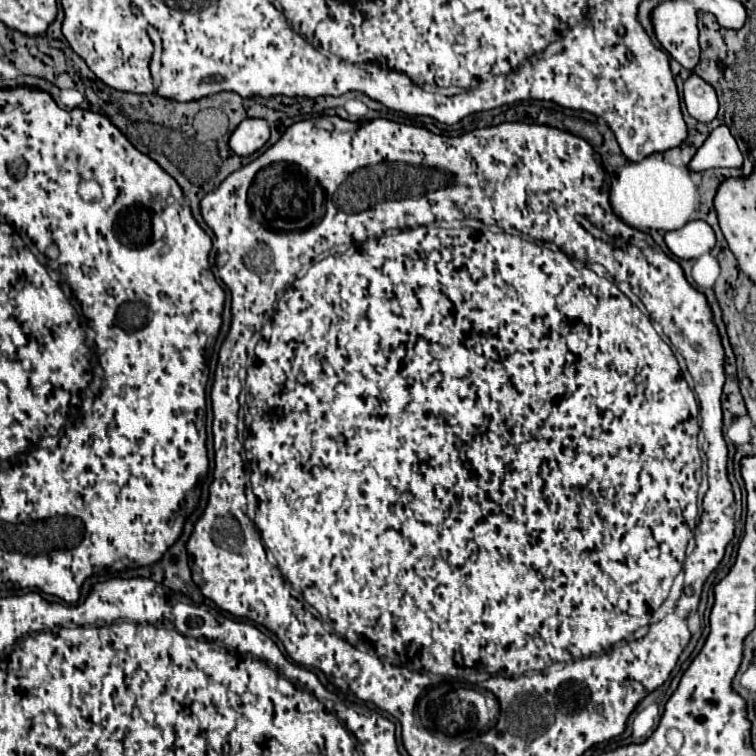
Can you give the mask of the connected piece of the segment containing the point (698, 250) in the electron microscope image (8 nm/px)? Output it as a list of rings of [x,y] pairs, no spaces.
[[[690,221],[682,229],[666,233],[664,241],[672,251],[672,255],[676,255],[678,259],[696,259],[712,251],[716,237],[710,225],[702,221]]]

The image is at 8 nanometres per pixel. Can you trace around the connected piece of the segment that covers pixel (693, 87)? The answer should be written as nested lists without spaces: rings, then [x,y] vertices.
[[[692,75],[684,83],[684,103],[688,113],[702,123],[710,123],[718,113],[716,91],[698,75]]]

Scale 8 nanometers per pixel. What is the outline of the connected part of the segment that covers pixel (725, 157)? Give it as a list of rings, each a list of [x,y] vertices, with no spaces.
[[[726,125],[712,129],[688,163],[690,171],[706,171],[712,167],[742,167],[742,153]]]

